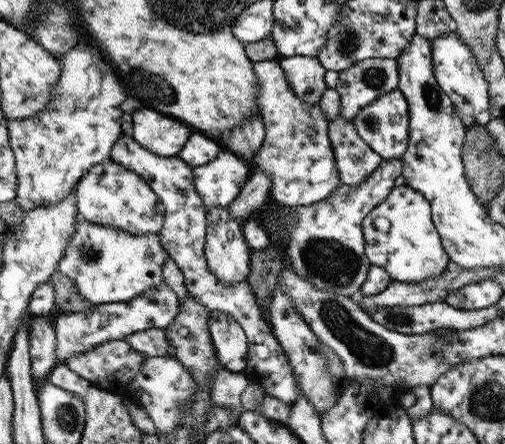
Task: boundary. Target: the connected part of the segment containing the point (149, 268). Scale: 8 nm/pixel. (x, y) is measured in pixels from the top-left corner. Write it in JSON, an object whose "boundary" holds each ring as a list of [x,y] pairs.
{"boundary":[[[77,215],[75,222],[75,229],[72,238],[67,242],[65,249],[63,250],[62,258],[58,263],[58,271],[70,278],[76,283],[78,292],[87,300],[92,303],[92,305],[105,304],[107,301],[112,301],[113,303],[127,302],[138,297],[138,295],[144,294],[149,289],[157,289],[162,283],[164,283],[164,266],[170,261],[168,251],[165,249],[163,244],[161,244],[161,239],[159,235],[155,232],[145,232],[144,234],[131,235],[129,232],[121,231],[119,228],[114,228],[112,225],[89,223],[81,215]]]}

